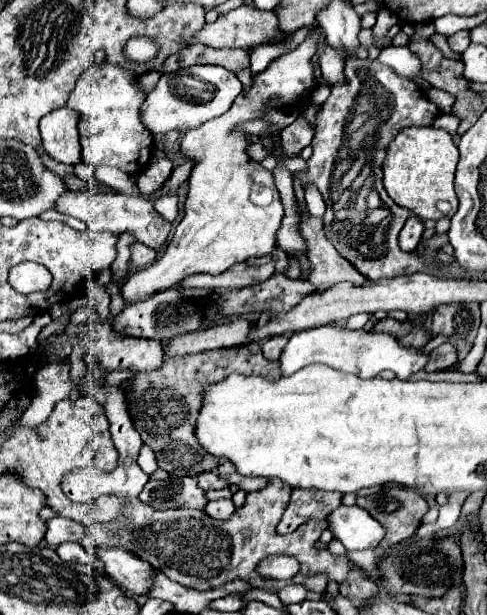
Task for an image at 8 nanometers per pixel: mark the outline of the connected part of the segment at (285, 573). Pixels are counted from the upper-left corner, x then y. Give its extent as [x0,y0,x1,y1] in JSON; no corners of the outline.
[258,555,300,579]

